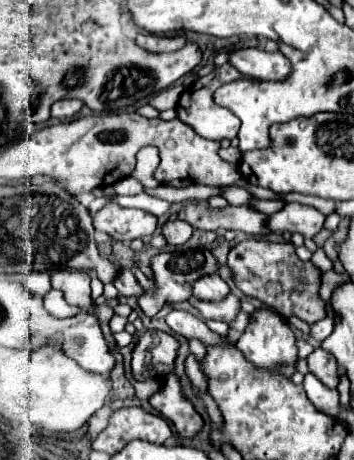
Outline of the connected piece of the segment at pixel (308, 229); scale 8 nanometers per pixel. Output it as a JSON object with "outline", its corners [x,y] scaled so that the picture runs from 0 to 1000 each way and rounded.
{"outline":[[[814,441],[797,459],[757,472],[763,502],[774,507],[853,507],[864,520],[881,520],[915,493],[915,467],[893,450],[870,450],[853,441]]]}

